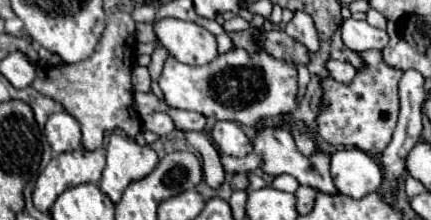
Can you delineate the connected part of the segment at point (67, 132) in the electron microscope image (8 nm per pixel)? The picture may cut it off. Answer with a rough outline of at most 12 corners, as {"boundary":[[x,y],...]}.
{"boundary":[[62,111],[46,121],[54,153],[80,149],[80,125]]}

